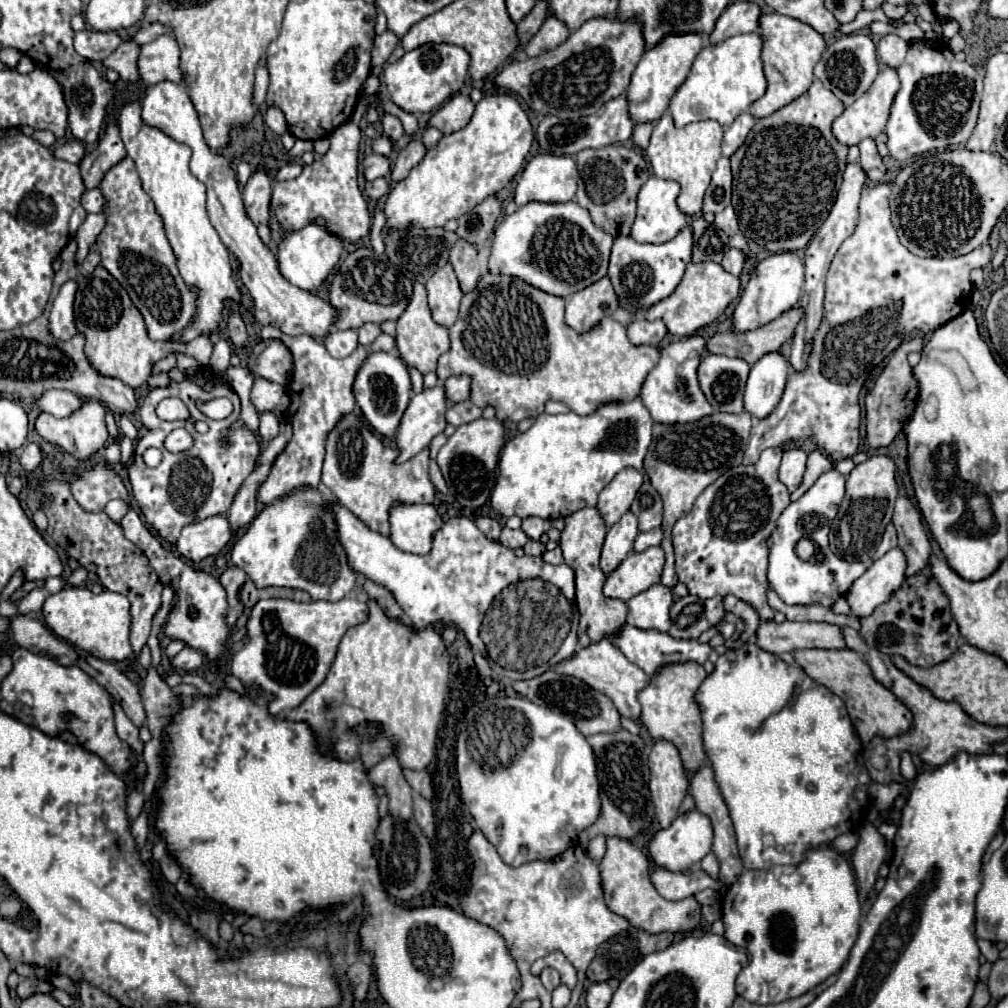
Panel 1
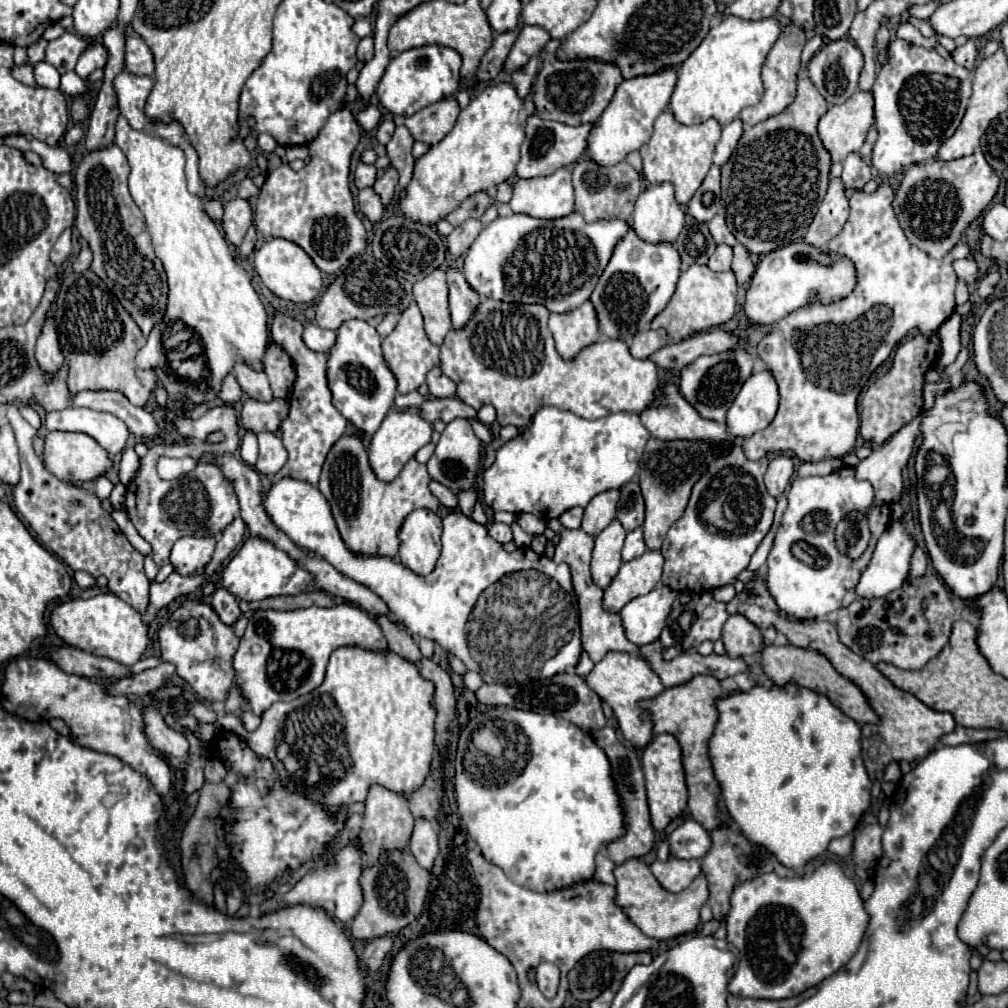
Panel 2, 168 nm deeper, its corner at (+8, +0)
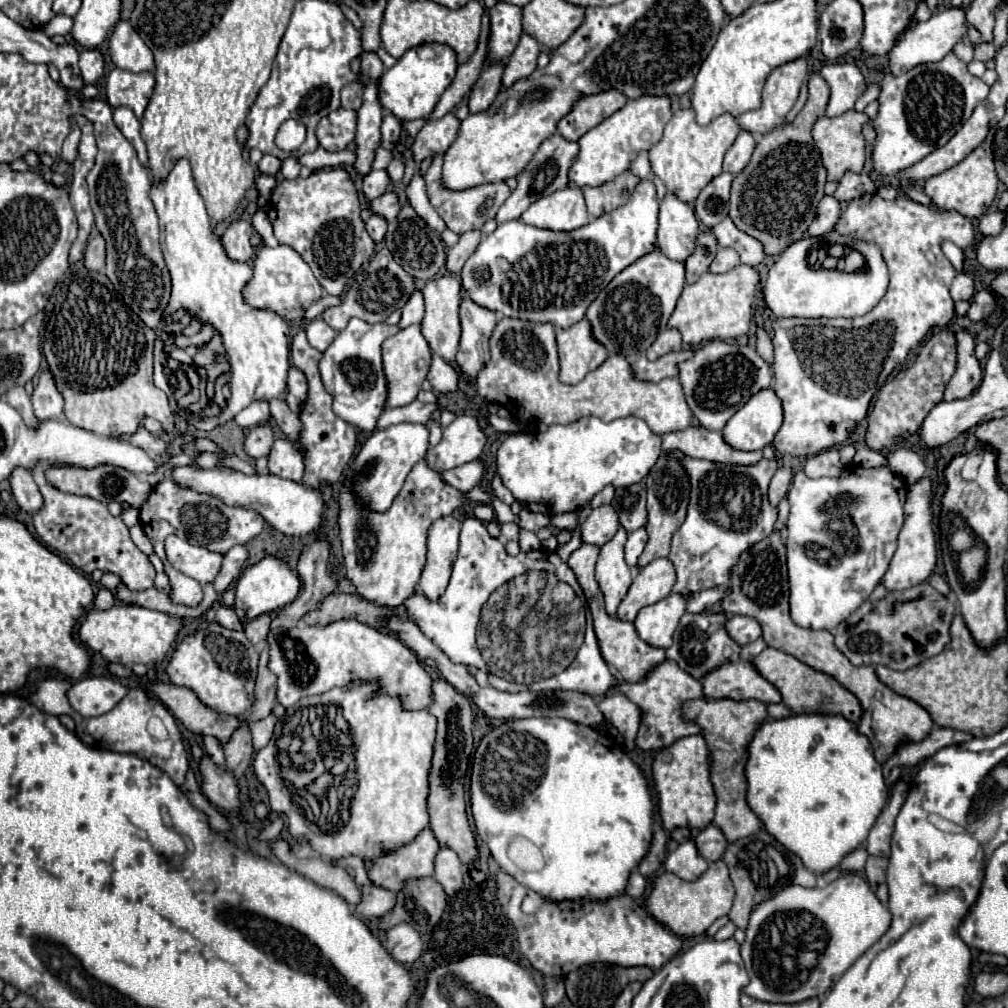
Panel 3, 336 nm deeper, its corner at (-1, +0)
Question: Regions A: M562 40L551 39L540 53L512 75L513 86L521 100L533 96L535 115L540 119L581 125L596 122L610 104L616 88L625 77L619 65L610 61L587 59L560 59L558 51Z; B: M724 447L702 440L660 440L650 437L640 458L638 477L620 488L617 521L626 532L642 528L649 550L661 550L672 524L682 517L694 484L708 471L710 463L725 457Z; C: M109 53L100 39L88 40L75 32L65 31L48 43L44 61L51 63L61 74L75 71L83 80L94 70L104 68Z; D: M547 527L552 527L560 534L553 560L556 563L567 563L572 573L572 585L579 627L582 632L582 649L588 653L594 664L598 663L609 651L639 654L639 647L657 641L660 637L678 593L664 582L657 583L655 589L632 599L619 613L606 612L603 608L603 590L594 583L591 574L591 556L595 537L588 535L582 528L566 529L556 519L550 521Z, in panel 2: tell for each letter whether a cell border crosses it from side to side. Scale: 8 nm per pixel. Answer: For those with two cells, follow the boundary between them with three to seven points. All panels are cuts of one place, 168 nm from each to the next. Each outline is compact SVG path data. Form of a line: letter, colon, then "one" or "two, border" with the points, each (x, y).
A: two, border (537, 55), (539, 65), (533, 77), (530, 94)
B: two, border (637, 477), (644, 502), (642, 527)
C: two, border (93, 40), (78, 57), (74, 69)
D: two, border (619, 613), (625, 636), (638, 647)

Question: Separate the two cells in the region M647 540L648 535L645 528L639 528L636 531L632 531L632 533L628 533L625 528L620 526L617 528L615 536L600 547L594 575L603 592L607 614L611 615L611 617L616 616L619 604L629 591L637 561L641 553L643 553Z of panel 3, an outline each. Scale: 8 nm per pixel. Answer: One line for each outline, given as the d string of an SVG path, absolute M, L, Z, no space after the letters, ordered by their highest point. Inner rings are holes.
M622 526L617 528L615 536L600 547L595 577L604 596L607 614L615 617L618 606L629 591L634 570L625 562L624 548L628 531Z
M639 528L632 533L628 533L627 541L624 548L625 562L629 565L629 568L635 570L637 561L643 553L645 544L647 544L648 535L645 528Z

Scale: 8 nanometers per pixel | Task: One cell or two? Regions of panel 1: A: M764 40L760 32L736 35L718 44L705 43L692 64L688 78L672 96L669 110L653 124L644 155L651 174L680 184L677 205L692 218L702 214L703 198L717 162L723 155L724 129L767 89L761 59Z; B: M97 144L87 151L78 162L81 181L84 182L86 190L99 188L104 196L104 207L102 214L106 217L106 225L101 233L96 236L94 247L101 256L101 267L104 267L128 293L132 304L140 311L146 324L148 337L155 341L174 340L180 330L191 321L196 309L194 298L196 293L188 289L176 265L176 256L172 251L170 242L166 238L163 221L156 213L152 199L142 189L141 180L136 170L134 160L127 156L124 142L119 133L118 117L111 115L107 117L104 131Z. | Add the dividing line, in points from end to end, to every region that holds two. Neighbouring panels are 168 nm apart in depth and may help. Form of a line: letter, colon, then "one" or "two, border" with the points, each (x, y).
A: two, border (667, 111), (671, 114), (673, 123), (679, 127), (709, 118), (724, 128)
B: two, border (126, 156), (116, 162), (103, 175), (98, 185), (99, 187)

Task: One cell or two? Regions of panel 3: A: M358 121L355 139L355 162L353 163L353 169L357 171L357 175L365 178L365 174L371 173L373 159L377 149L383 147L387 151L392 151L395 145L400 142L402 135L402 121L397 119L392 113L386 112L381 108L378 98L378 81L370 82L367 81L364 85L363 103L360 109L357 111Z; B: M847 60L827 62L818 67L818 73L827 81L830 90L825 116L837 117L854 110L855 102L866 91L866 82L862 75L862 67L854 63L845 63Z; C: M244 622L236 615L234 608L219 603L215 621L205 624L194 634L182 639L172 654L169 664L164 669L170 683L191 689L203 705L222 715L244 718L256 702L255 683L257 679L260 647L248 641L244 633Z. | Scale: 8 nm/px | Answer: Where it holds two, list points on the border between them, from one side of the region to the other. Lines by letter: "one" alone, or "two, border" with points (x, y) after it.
A: two, border (385, 111), (381, 119), (380, 145)
B: one
C: two, border (214, 622), (216, 621), (232, 630), (243, 630)

